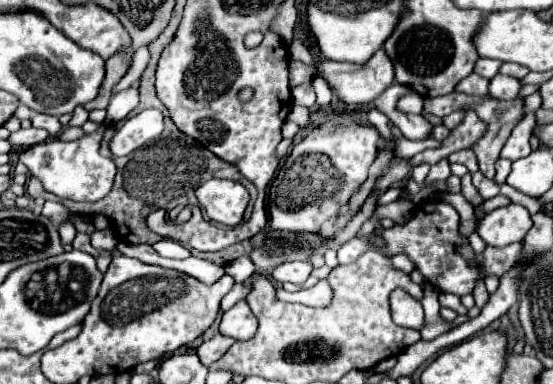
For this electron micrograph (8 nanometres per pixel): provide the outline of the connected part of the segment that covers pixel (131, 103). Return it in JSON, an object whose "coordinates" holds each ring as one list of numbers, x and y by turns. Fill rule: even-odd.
{"coordinates":[[129,87,129,89,117,93,117,95,111,99,109,107,107,107,105,125,117,123,117,121,129,117,129,115,137,109,137,105,139,105,139,91,137,91,137,89]]}

